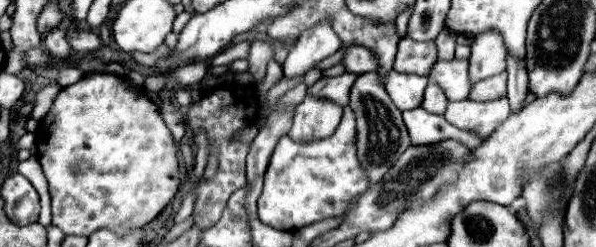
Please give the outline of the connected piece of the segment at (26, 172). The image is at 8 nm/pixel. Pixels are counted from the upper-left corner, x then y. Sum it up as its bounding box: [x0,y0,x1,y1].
[19,155,51,205]

